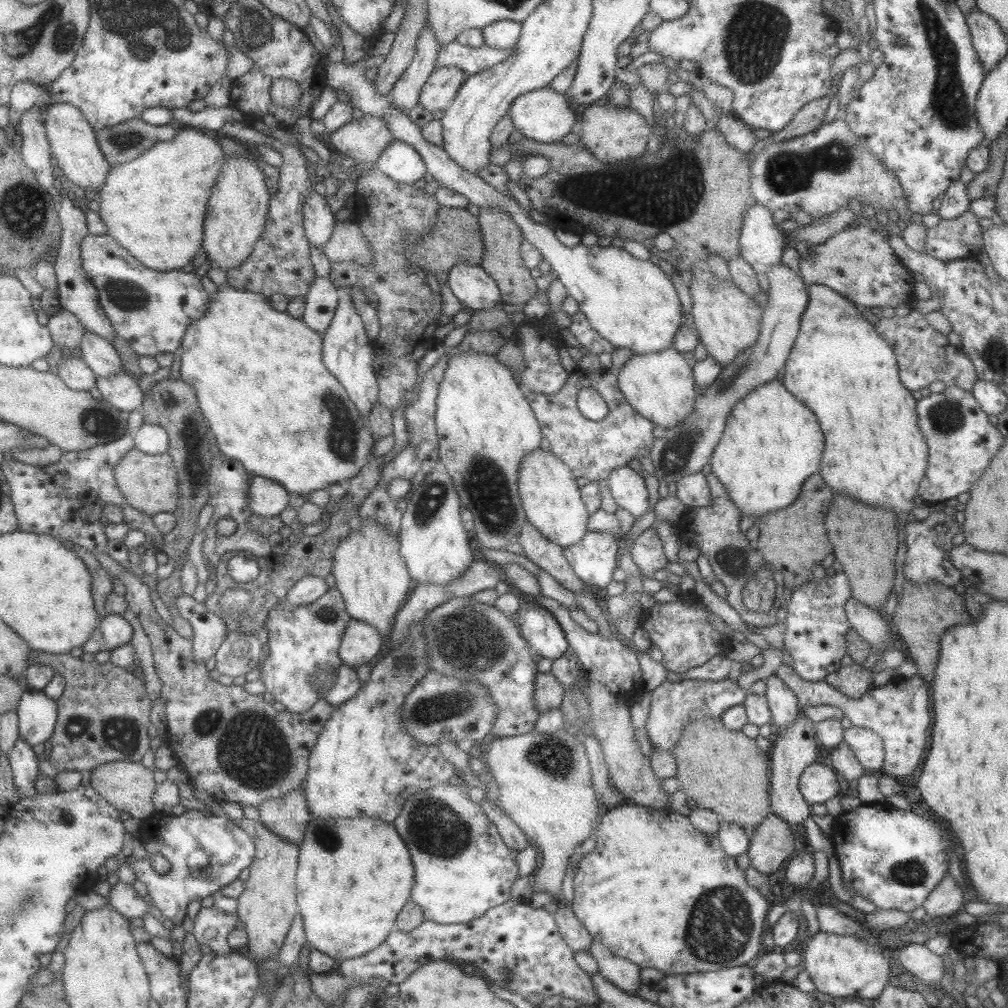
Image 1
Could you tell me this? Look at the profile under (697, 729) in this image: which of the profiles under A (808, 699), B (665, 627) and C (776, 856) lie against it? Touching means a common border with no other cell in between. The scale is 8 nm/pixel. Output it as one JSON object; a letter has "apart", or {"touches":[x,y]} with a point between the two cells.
{"A":"apart","B":"apart","C":{"touches":[758,824]}}

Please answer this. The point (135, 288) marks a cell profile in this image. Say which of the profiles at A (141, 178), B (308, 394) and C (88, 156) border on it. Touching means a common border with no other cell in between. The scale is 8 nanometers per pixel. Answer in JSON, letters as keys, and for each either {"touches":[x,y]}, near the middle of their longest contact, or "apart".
{"A":{"touches":[138,260]},"B":{"touches":[197,319]},"C":"apart"}

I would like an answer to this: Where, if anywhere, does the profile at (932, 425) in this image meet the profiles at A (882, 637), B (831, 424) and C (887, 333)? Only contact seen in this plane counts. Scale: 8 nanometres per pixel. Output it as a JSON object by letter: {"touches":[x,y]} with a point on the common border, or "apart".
{"A":"apart","B":{"touches":[926,453]},"C":{"touches":[958,387]}}

